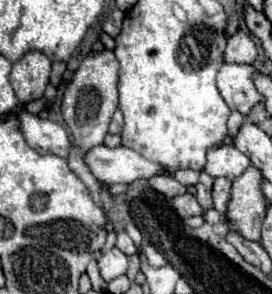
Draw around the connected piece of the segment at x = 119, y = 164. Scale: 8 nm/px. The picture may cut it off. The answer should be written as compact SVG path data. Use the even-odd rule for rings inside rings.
M97 145L85 153L85 163L91 173L105 183L131 183L135 179L149 179L163 173L159 163L145 159L123 145L115 149Z

